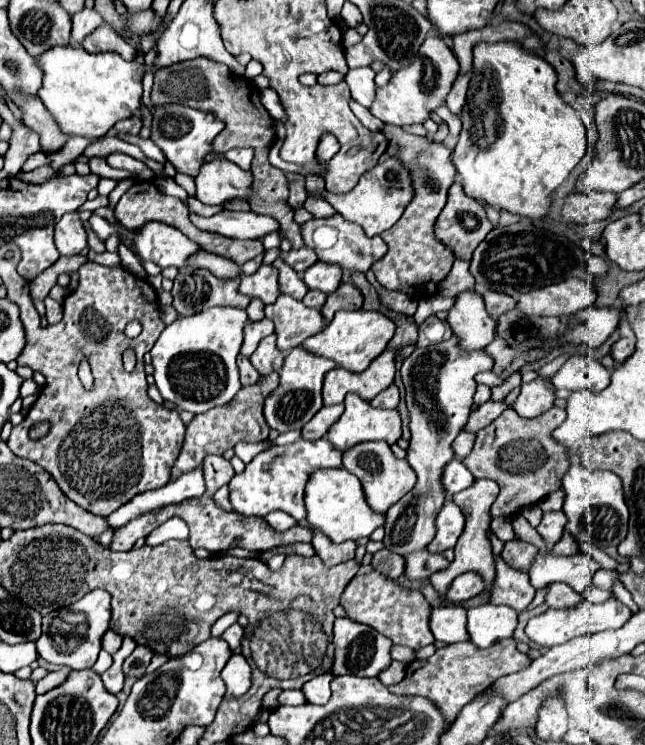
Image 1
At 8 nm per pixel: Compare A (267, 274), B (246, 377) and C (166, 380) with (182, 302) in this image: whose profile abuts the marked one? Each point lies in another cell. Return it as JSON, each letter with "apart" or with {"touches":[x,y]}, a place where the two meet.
{"A":{"touches":[240,291]},"B":"apart","C":{"touches":[212,307]}}

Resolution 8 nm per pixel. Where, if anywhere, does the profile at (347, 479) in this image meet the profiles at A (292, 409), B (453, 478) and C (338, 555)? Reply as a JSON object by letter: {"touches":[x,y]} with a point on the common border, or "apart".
{"A":"apart","B":"apart","C":{"touches":[327,535]}}

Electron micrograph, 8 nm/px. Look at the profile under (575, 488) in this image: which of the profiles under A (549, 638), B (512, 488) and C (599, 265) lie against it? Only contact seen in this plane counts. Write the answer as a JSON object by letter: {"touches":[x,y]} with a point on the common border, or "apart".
{"A":"apart","B":{"touches":[565,473]},"C":"apart"}

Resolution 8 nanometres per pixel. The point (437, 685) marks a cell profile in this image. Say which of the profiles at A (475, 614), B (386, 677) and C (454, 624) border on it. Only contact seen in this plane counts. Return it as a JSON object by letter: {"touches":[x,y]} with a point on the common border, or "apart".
{"A":{"touches":[489,646]},"B":{"touches":[402,679]},"C":{"touches":[458,641]}}

